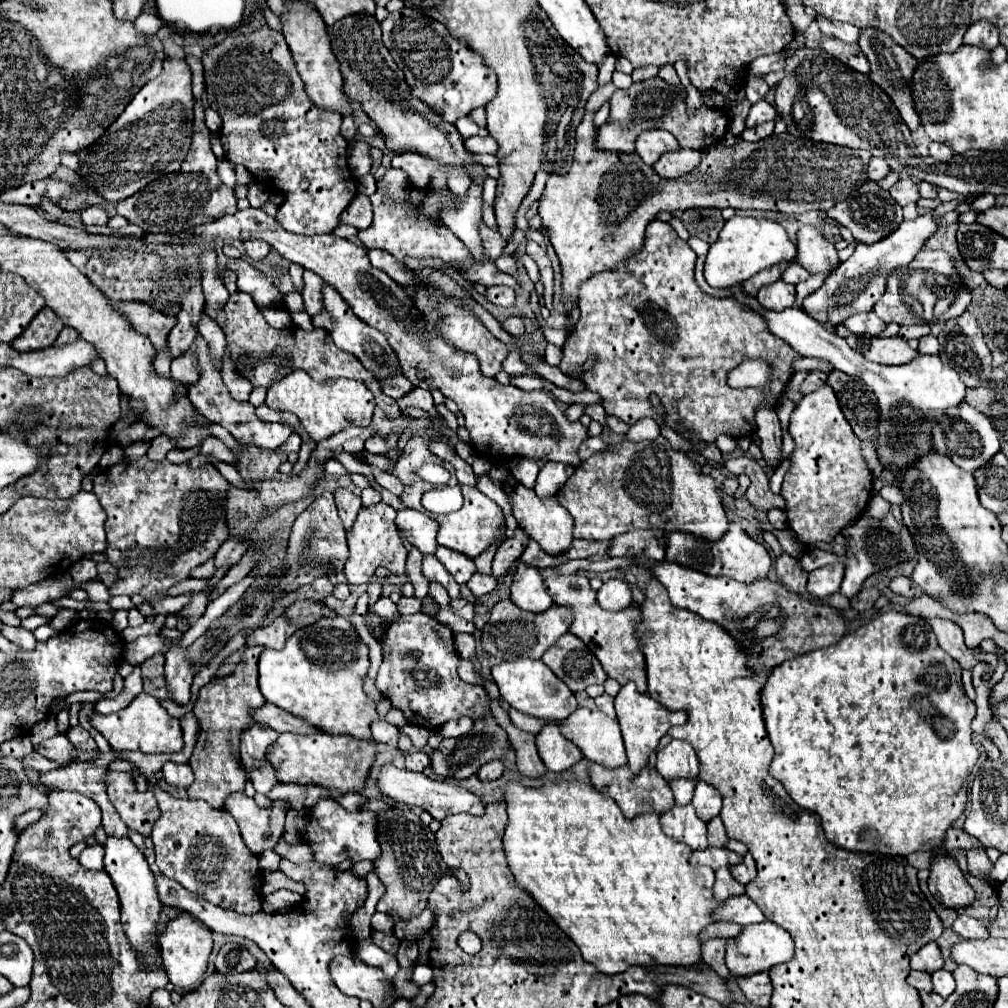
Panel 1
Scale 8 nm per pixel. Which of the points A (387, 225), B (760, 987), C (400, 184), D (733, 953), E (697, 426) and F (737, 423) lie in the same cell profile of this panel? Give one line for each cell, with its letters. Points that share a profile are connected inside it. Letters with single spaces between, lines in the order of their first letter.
A C
B
D
E F

